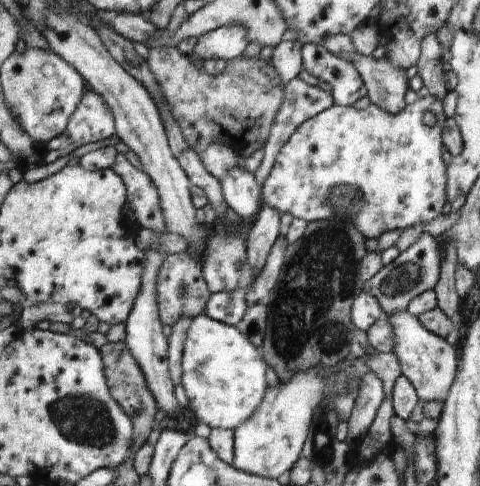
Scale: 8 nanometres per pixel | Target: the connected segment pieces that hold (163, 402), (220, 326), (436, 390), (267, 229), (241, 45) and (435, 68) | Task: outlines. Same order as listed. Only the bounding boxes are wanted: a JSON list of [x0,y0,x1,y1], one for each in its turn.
[[125,248,179,416],[181,313,271,431],[388,311,461,403],[246,205,281,281],[191,24,248,60],[416,34,449,99]]

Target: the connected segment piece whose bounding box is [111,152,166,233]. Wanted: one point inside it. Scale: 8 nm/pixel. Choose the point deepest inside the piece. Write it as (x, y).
(143, 198)

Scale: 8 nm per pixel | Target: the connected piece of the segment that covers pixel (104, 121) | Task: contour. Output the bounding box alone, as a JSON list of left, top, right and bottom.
[66,90,114,147]

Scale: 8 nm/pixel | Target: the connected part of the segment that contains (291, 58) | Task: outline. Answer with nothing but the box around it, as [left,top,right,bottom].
[270,41,302,84]

